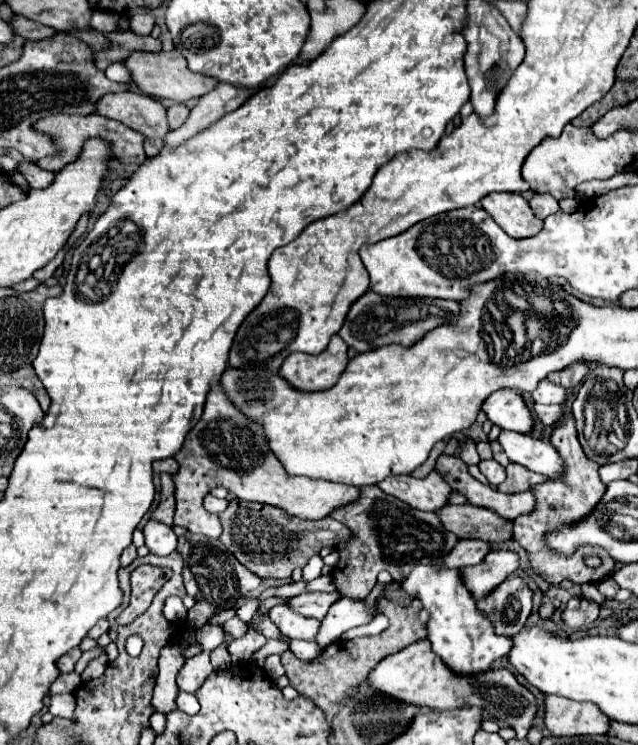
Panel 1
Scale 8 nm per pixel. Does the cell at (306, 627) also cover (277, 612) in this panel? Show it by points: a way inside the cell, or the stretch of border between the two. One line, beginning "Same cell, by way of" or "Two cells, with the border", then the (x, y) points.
Same cell, by way of (302, 626)

